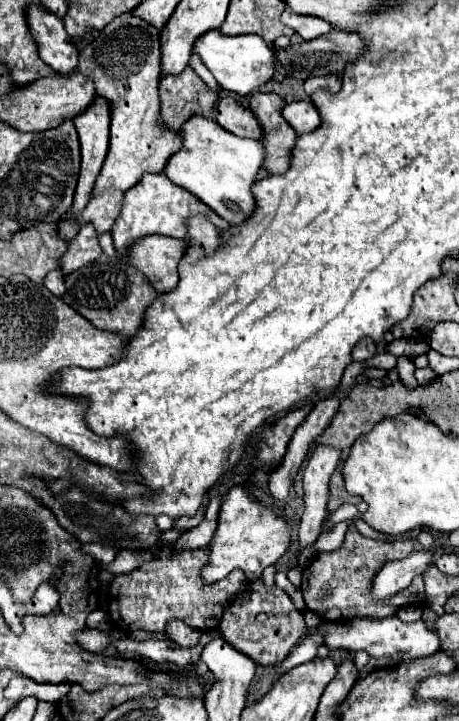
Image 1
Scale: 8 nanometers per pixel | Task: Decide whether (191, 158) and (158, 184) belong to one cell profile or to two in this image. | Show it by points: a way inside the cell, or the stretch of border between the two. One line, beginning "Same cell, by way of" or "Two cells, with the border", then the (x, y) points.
Two cells, with the border (164, 172), (170, 178), (170, 181), (179, 185), (182, 189), (187, 189), (231, 226)

